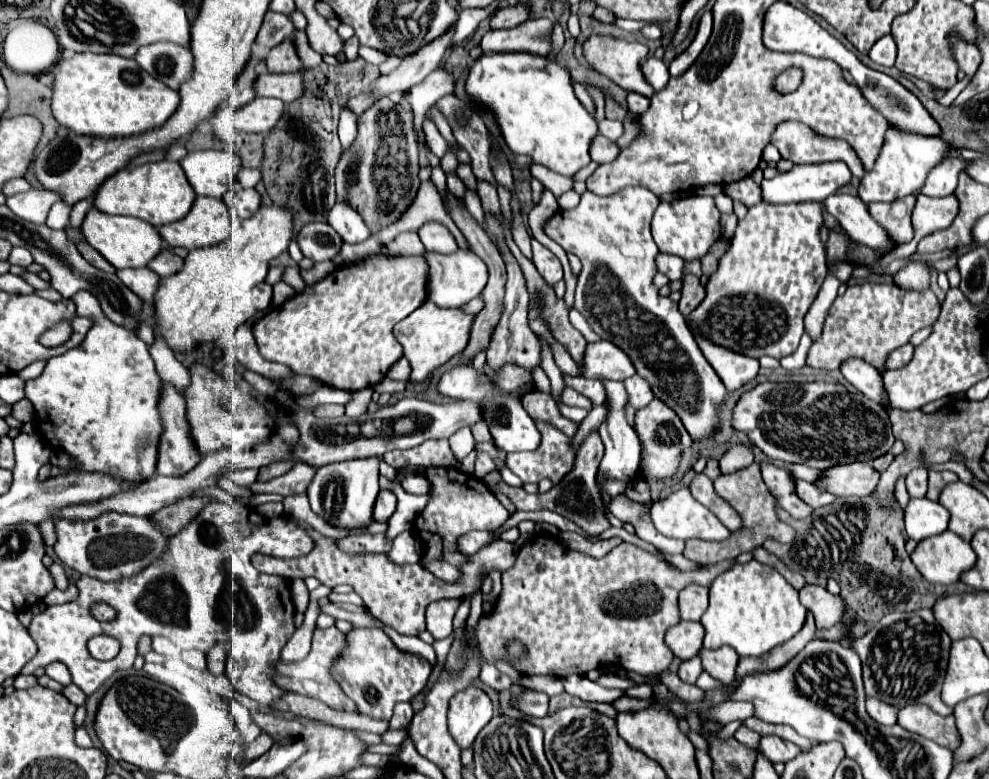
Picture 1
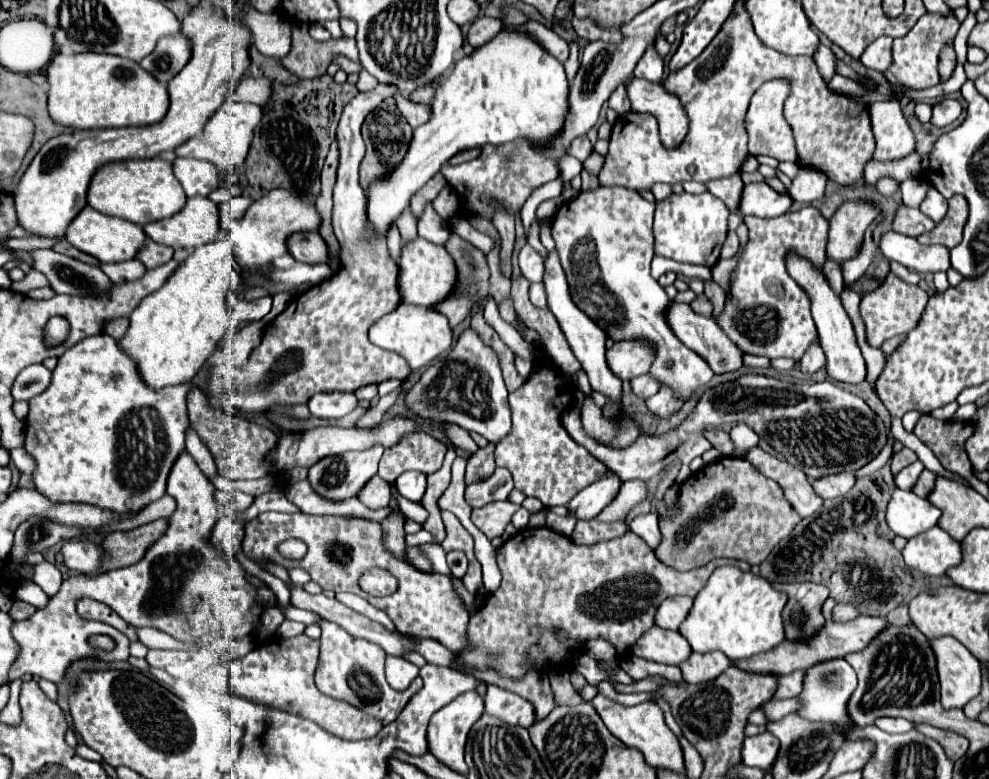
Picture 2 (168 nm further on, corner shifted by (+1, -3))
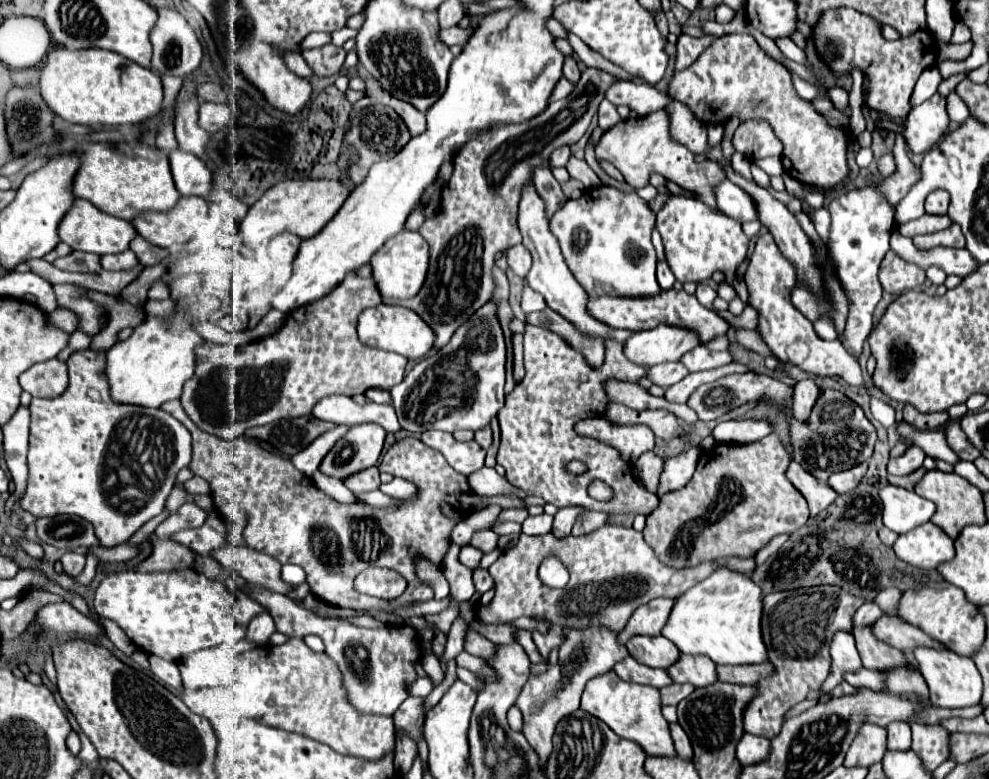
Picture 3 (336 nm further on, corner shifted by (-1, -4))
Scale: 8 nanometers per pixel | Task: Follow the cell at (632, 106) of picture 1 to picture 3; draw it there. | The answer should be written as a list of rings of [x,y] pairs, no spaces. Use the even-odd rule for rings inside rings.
[[[617,82],[607,90],[605,98],[615,106],[625,104],[639,116],[647,116],[655,110],[661,110],[667,102],[667,94],[661,94],[657,88],[645,82]]]

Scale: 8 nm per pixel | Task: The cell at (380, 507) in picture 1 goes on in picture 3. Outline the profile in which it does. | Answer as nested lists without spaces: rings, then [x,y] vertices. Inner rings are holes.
[[[377,466],[369,468],[369,470],[361,470],[361,474],[353,474],[353,478],[345,478],[343,484],[345,484],[353,494],[363,494],[363,492],[379,490],[379,486],[381,486],[379,470],[377,470]]]

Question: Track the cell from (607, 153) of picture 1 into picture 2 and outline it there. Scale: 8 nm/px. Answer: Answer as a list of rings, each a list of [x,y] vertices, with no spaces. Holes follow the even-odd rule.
[[[577,137],[575,141],[571,141],[571,145],[569,145],[567,151],[569,151],[573,157],[577,157],[579,161],[585,161],[585,159],[593,153],[593,147],[591,147],[591,143],[589,143],[587,137]]]

